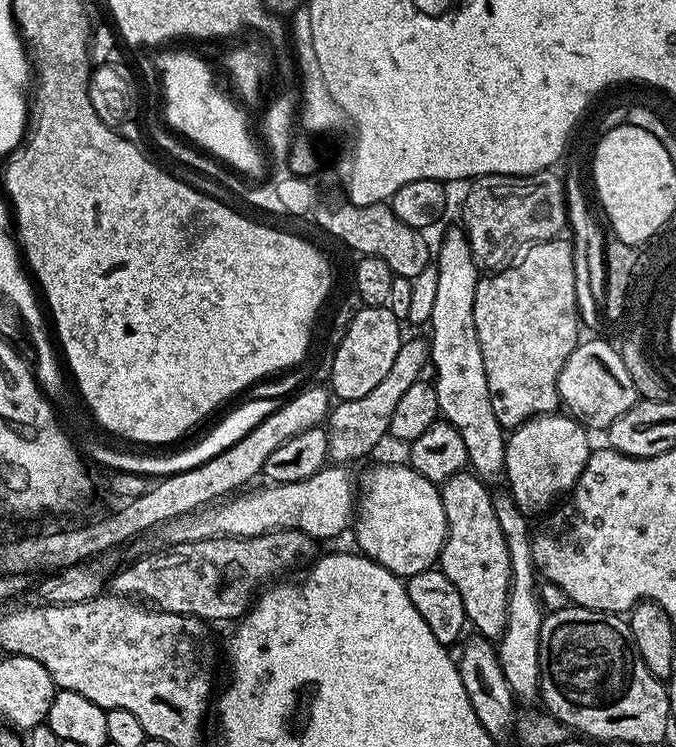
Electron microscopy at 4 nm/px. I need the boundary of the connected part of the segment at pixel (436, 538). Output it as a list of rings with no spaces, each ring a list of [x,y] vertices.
[[[407,463],[380,464],[364,476],[354,509],[356,544],[365,556],[396,576],[407,578],[433,567],[448,537],[446,510],[442,510],[440,490]]]

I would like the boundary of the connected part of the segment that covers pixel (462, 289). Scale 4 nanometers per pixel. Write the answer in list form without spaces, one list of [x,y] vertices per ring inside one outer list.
[[[463,227],[452,228],[440,240],[440,249],[434,252],[434,267],[438,274],[438,294],[434,294],[434,310],[430,321],[430,368],[436,371],[434,387],[440,416],[462,434],[462,443],[466,445],[466,454],[471,471],[485,484],[495,486],[505,479],[506,430],[494,418],[494,406],[490,406],[490,390],[486,386],[486,362],[482,362],[482,346],[478,346],[478,330],[474,330],[474,294],[478,282],[482,279],[481,269],[476,267],[467,231]]]

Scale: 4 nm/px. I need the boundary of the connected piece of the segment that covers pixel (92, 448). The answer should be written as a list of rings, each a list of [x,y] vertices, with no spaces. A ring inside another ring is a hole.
[[[245,399],[246,402],[234,410],[230,411],[206,436],[202,437],[196,444],[192,444],[174,454],[158,455],[158,454],[136,454],[134,452],[124,452],[116,448],[107,448],[104,444],[92,444],[88,448],[87,459],[93,460],[96,464],[101,464],[101,469],[138,473],[143,476],[151,476],[153,478],[163,478],[174,473],[181,473],[182,470],[193,469],[194,466],[200,466],[204,462],[208,462],[210,458],[217,457],[222,451],[229,449],[234,443],[241,441],[242,438],[254,430],[280,408],[281,399]]]

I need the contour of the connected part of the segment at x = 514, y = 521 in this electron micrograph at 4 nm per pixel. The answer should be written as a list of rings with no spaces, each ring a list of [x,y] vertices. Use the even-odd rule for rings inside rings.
[[[502,492],[493,497],[498,526],[502,526],[502,538],[506,538],[506,550],[510,554],[510,590],[506,610],[506,630],[500,635],[496,657],[500,660],[502,674],[508,688],[517,701],[536,700],[540,695],[540,635],[546,615],[538,591],[538,573],[532,560],[533,529],[528,528],[529,517],[513,502],[511,495]]]

